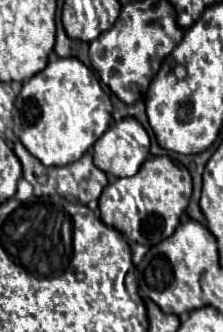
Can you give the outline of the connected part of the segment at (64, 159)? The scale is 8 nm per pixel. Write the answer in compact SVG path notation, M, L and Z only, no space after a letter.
M56 59L22 85L16 99L16 135L22 145L44 165L68 165L78 161L108 129L113 105L96 75L78 59Z

